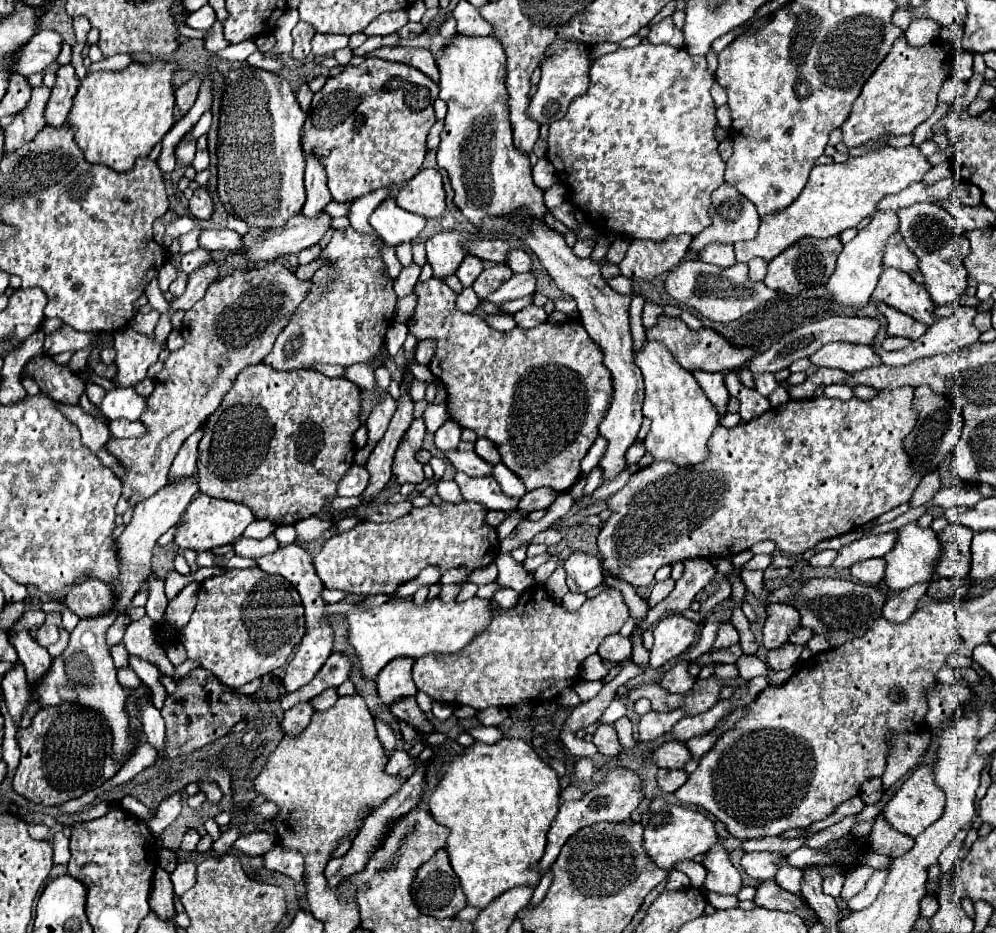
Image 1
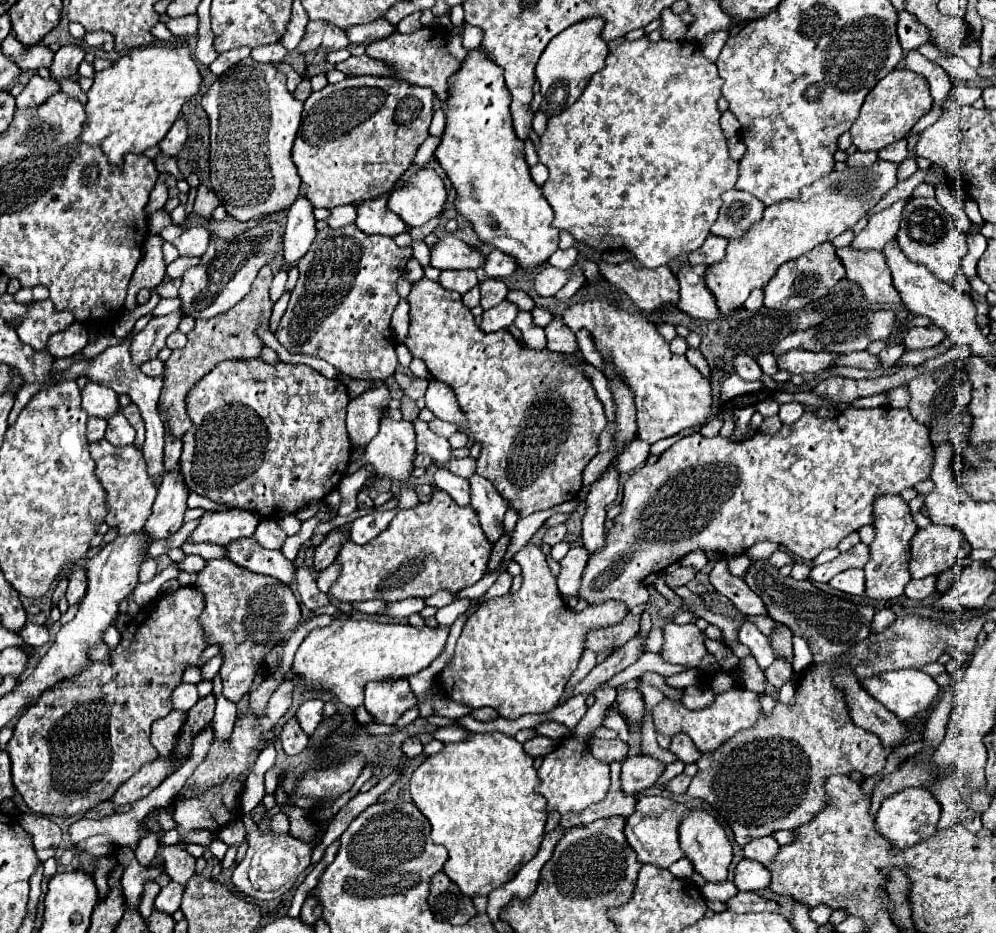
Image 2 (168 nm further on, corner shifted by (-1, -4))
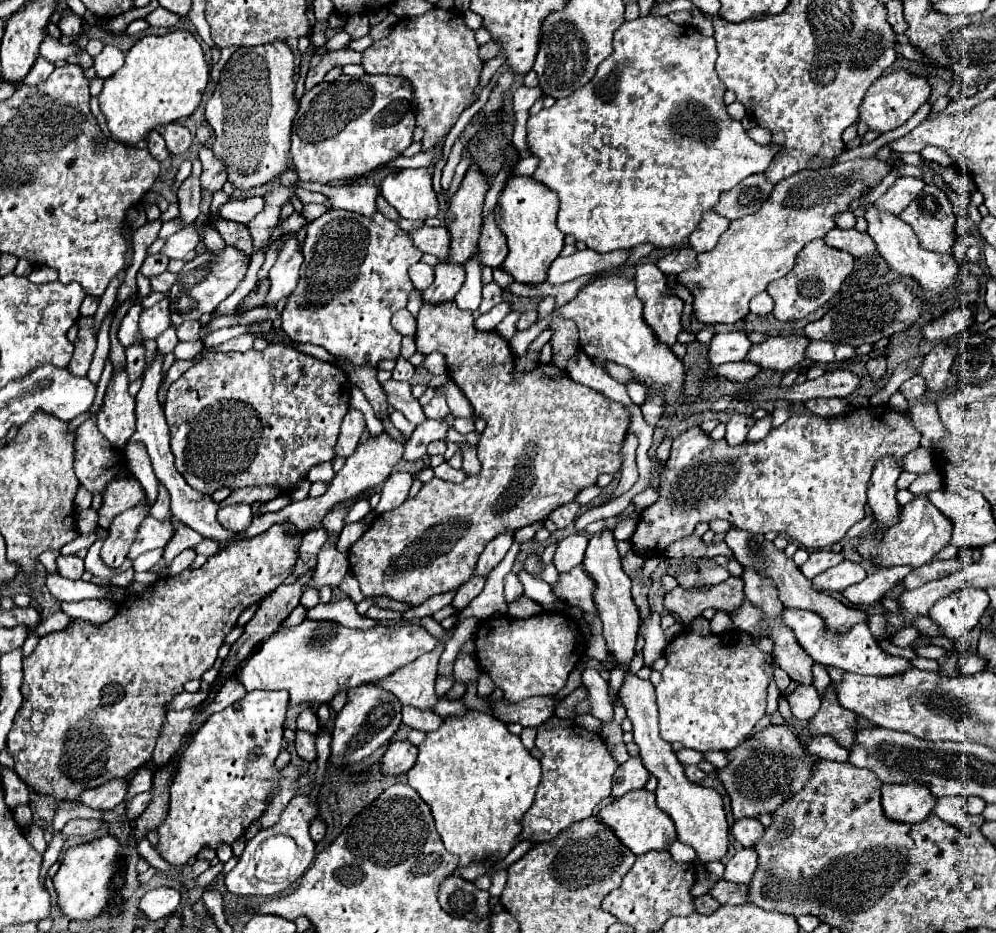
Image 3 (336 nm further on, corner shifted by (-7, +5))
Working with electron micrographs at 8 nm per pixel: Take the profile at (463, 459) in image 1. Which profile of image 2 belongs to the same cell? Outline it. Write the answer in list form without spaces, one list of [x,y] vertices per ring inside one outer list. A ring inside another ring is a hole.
[[[415,420],[415,432],[417,432],[417,452],[419,454],[425,454],[425,456],[431,456],[433,462],[437,464],[447,464],[453,460],[453,454],[451,454],[451,446],[445,438],[441,436],[435,436],[429,426],[421,420]]]

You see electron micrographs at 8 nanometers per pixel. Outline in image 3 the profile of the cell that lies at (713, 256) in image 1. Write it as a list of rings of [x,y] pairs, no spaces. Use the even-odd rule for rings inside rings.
[[[715,211],[703,215],[697,229],[695,229],[695,233],[691,233],[691,237],[689,237],[691,247],[697,253],[705,253],[705,251],[713,249],[717,245],[717,239],[723,235],[723,231],[727,227],[729,227],[729,221],[721,215],[717,215]]]

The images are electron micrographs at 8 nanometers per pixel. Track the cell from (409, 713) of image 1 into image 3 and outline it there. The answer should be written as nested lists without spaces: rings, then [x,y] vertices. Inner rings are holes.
[[[393,741],[381,759],[381,771],[387,777],[397,777],[407,773],[417,761],[417,747],[409,741]]]

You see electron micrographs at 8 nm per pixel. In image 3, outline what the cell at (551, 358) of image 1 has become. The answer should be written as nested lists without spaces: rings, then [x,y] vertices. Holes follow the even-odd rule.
[[[453,301],[421,307],[415,341],[417,351],[423,355],[433,351],[445,355],[449,377],[463,389],[475,413],[487,421],[487,427],[477,443],[477,457],[481,463],[479,475],[467,475],[459,485],[433,477],[421,487],[415,499],[377,515],[363,537],[349,549],[351,571],[365,597],[387,595],[409,607],[417,607],[437,593],[467,583],[475,571],[479,553],[483,553],[487,541],[503,533],[503,529],[517,531],[525,525],[543,521],[557,507],[571,503],[581,489],[595,485],[599,475],[617,473],[623,463],[621,447],[631,423],[625,405],[607,399],[591,387],[575,383],[565,371],[551,363],[539,365],[531,373],[515,375],[509,343],[495,331],[477,331],[473,327],[473,313],[461,311]]]

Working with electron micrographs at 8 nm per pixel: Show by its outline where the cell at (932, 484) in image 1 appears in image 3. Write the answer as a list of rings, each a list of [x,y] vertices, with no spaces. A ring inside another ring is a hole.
[[[919,447],[919,449],[913,449],[911,453],[905,455],[905,459],[903,459],[903,469],[911,471],[911,473],[917,473],[917,475],[927,473],[927,471],[933,471],[933,469],[935,469],[935,463],[933,463],[931,451],[921,449],[921,447]]]

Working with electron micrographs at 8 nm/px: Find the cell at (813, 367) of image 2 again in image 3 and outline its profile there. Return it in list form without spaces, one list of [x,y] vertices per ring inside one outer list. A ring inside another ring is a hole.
[[[799,335],[769,337],[767,341],[751,347],[751,353],[747,353],[747,361],[759,365],[761,371],[773,369],[785,373],[789,369],[795,369],[805,359],[807,343],[809,339]]]

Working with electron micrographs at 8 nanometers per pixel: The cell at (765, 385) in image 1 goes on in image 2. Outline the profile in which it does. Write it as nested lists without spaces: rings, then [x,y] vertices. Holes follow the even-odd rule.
[[[737,356],[737,358],[733,360],[733,364],[735,364],[735,372],[737,372],[743,380],[753,382],[753,380],[761,380],[761,376],[763,376],[763,370],[759,368],[759,364],[757,364],[753,358]]]

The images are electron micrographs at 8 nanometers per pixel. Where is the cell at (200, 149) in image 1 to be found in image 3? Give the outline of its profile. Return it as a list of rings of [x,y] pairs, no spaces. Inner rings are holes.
[[[195,159],[192,163],[191,175],[177,191],[179,197],[179,221],[183,225],[191,225],[199,217],[199,203],[201,203],[201,161]]]

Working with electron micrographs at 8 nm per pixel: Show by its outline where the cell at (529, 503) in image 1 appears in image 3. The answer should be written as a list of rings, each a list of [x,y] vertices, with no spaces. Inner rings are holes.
[[[473,577],[473,579],[469,579],[467,583],[463,583],[463,585],[457,589],[457,593],[455,593],[453,601],[451,601],[451,607],[453,607],[455,611],[465,609],[465,607],[471,603],[471,599],[473,599],[473,597],[477,597],[477,595],[481,593],[483,585],[485,585],[485,581],[477,581],[475,577]]]

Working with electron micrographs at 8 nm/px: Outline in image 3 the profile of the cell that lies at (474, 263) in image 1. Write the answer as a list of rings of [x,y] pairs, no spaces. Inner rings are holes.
[[[439,263],[439,265],[435,265],[433,285],[427,287],[425,291],[421,291],[421,301],[431,303],[431,305],[453,301],[453,297],[461,289],[463,281],[465,281],[465,269],[461,265]]]

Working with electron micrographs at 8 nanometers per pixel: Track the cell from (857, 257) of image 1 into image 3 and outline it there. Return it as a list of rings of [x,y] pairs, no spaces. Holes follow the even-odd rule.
[[[899,177],[885,195],[881,195],[877,199],[877,207],[881,211],[889,211],[893,215],[899,215],[911,199],[915,199],[919,195],[919,191],[925,187],[925,183],[917,177]]]

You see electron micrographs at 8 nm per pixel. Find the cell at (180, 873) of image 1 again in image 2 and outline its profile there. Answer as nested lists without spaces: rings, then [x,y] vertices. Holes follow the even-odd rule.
[[[171,880],[165,888],[161,888],[159,896],[155,898],[155,910],[167,912],[167,914],[177,912],[179,906],[181,906],[183,892],[185,892],[185,886],[181,886],[179,882],[173,882],[173,880]]]

